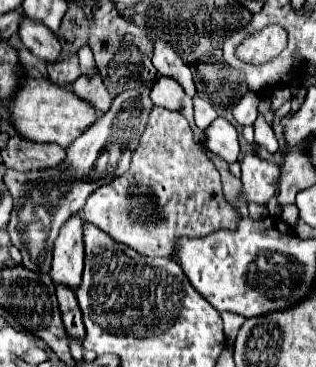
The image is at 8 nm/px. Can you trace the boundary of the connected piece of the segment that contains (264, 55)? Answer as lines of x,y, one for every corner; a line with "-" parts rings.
268,26
260,32
256,32
254,36
246,38
236,54
242,62
250,62
250,64
264,64
270,58
274,58
280,50
284,50
286,46
286,30
280,26

